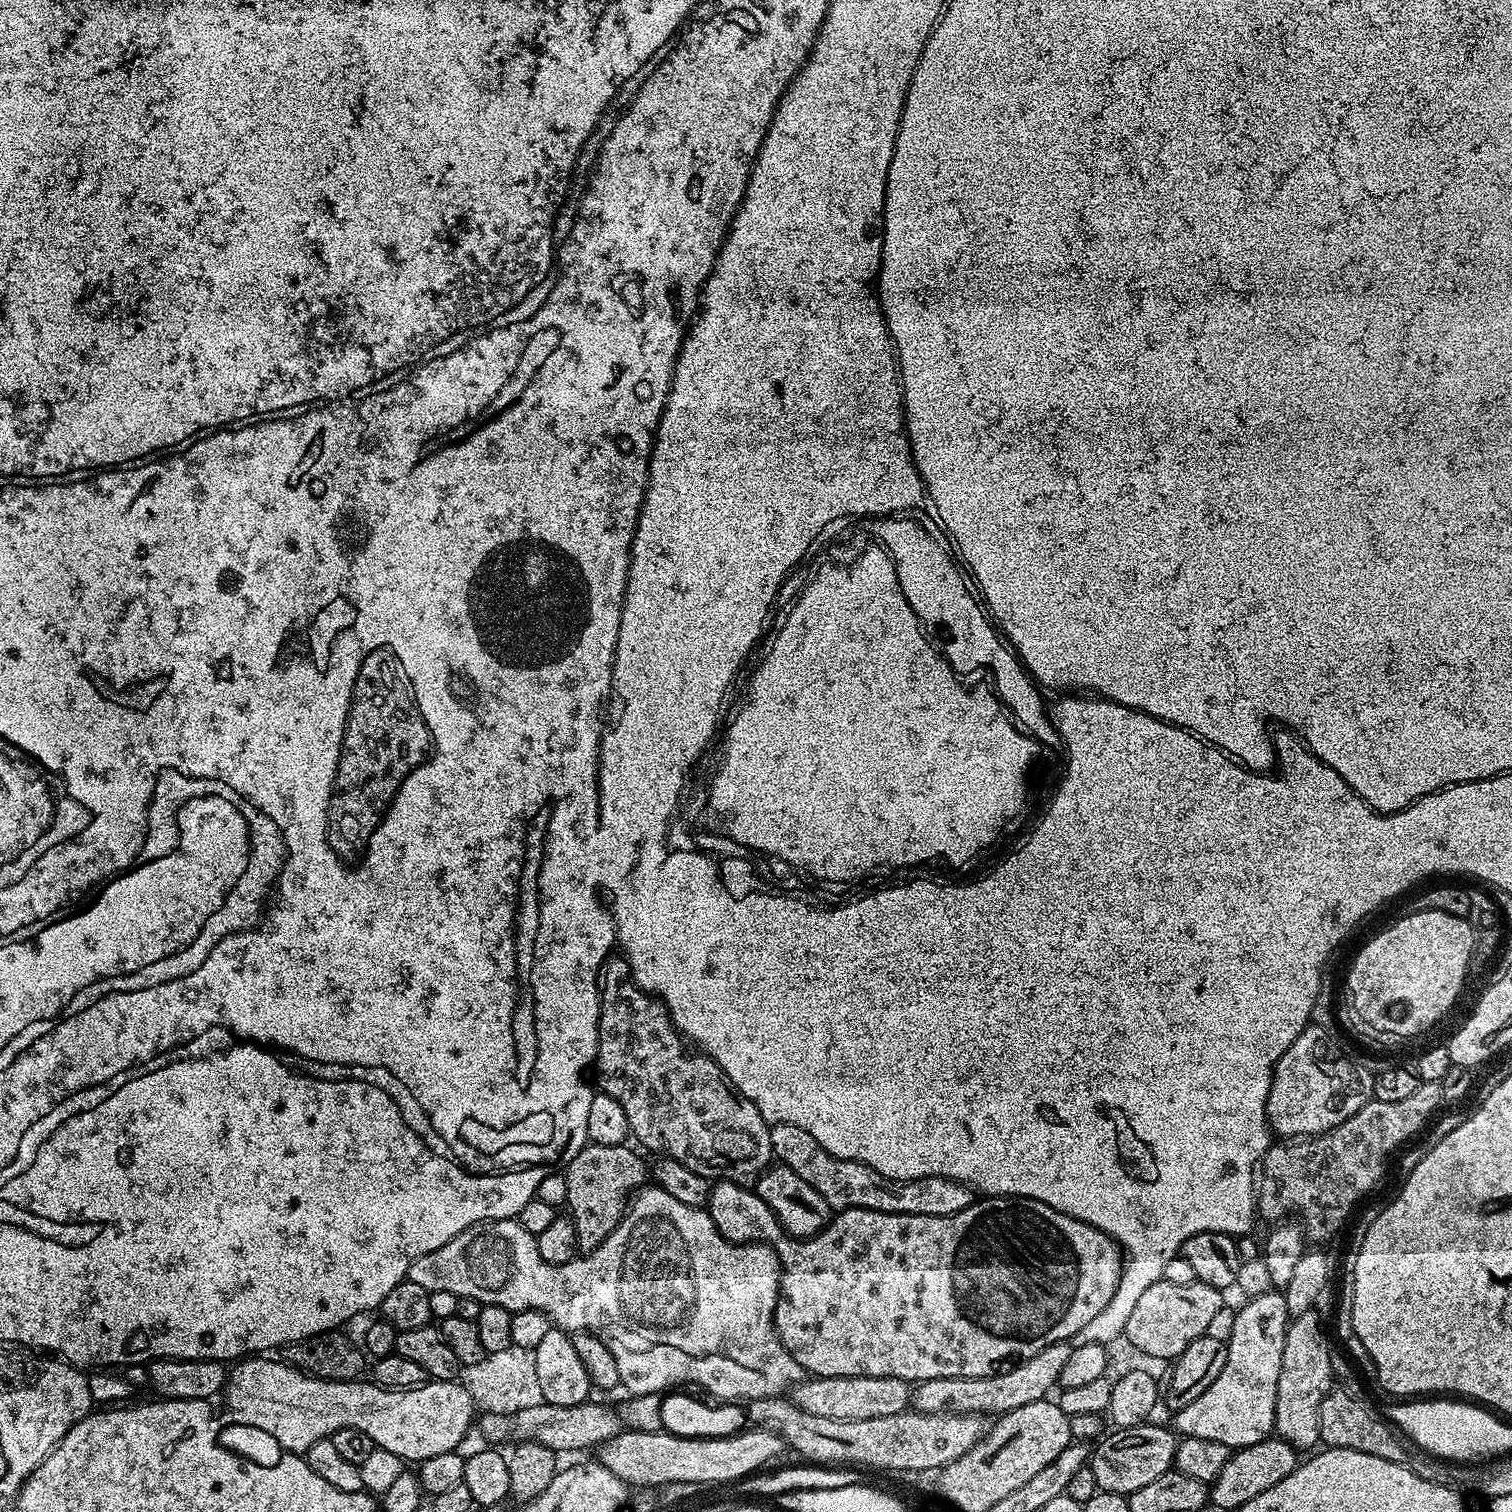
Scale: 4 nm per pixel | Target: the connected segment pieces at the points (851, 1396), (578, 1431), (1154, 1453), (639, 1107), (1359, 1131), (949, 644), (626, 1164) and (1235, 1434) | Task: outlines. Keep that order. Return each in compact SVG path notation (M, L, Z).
M817 1376L803 1379L795 1385L791 1389L790 1399L802 1410L806 1410L806 1414L818 1414L818 1418L862 1422L862 1418L890 1418L890 1414L909 1411L914 1400L914 1392L909 1381L893 1376Z
M585 1402L578 1406L554 1406L541 1403L530 1409L520 1409L512 1415L503 1416L492 1412L485 1412L479 1417L478 1432L485 1436L485 1441L500 1446L503 1440L513 1436L513 1441L523 1442L533 1440L546 1446L552 1452L580 1452L583 1448L595 1449L597 1446L612 1440L622 1431L620 1416L615 1407L607 1408L604 1404Z
M1152 1423L1109 1431L1095 1445L1097 1448L1091 1453L1090 1466L1096 1475L1099 1491L1129 1496L1134 1490L1142 1490L1142 1486L1154 1482L1154 1478L1162 1478L1162 1474L1173 1471L1178 1447L1177 1433L1171 1427L1163 1428Z
M609 954L602 962L599 986L600 1021L598 1022L598 1050L596 1051L596 1063L594 1065L594 1073L596 1072L597 1080L595 1080L595 1083L598 1085L599 1091L610 1094L610 1098L618 1098L618 1103L621 1104L622 1110L626 1113L626 1122L628 1123L631 1139L633 1141L636 1139L637 1142L635 1141L635 1143L641 1149L649 1148L652 1152L660 1152L656 1154L663 1154L667 1159L676 1160L682 1166L686 1166L686 1170L694 1170L694 1174L704 1176L710 1182L732 1180L736 1184L745 1186L755 1185L756 1179L763 1174L774 1160L772 1147L770 1146L770 1125L762 1118L762 1114L758 1114L758 1106L754 1106L754 1102L747 1100L732 1087L732 1084L726 1078L726 1074L710 1057L703 1054L687 1056L684 1053L684 1047L686 1047L685 1041L672 1024L672 1019L670 1018L668 1009L664 1006L663 1000L651 996L648 992L644 992L633 982L632 971L623 955Z
M1421 1082L1418 1090L1398 1102L1382 1102L1371 1099L1358 1110L1358 1114L1350 1114L1346 1122L1334 1126L1334 1130L1323 1132L1317 1136L1303 1138L1280 1138L1269 1143L1266 1154L1260 1159L1256 1173L1256 1210L1261 1217L1280 1222L1285 1218L1295 1218L1304 1235L1313 1245L1324 1246L1331 1236L1340 1232L1340 1227L1348 1220L1348 1215L1356 1208L1356 1203L1367 1192L1372 1192L1380 1184L1384 1171L1388 1168L1388 1159L1407 1142L1411 1136L1425 1131L1424 1123L1441 1106L1440 1085L1436 1082Z
M893 514L888 519L889 527L876 528L877 535L880 535L879 543L896 562L898 582L902 586L902 594L906 594L906 602L910 602L914 614L922 618L922 622L926 622L930 629L938 630L942 647L948 651L950 665L962 670L987 666L988 652L996 652L996 648L1005 643L998 635L997 625L978 599L977 589L965 569L952 561L953 553L948 553L934 533L927 532L910 517L908 514Z
M589 1142L563 1169L568 1199L566 1212L574 1222L576 1247L581 1253L590 1253L606 1242L608 1235L619 1226L630 1197L645 1187L649 1179L649 1165L644 1165L643 1158L639 1156L641 1153L635 1147L628 1147L627 1143L602 1146Z
M1271 1290L1260 1297L1245 1299L1236 1308L1234 1334L1228 1339L1226 1366L1209 1388L1190 1406L1175 1413L1174 1428L1181 1437L1206 1438L1222 1442L1230 1450L1254 1446L1269 1439L1276 1426L1276 1399L1282 1374L1282 1350L1290 1317L1283 1291Z

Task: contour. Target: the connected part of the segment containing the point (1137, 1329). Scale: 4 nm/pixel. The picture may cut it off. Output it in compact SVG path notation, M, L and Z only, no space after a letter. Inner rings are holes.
M1164 1279L1154 1282L1154 1286L1150 1286L1138 1298L1138 1303L1126 1322L1123 1339L1129 1340L1144 1356L1153 1356L1156 1360L1168 1360L1167 1362L1175 1361L1182 1350L1190 1346L1190 1342L1207 1333L1214 1314L1225 1307L1224 1296L1221 1289L1209 1284L1197 1282L1190 1286L1174 1286L1174 1282L1166 1282Z

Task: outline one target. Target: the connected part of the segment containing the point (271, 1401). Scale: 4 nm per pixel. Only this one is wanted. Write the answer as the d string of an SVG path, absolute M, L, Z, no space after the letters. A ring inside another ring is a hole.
M244 1358L231 1369L227 1383L252 1384L252 1376L264 1376L264 1400L260 1400L260 1396L252 1396L252 1400L248 1400L248 1404L244 1404L244 1408L248 1408L249 1418L264 1420L264 1418L272 1418L270 1414L288 1414L288 1420L280 1420L280 1422L276 1420L276 1428L280 1428L280 1430L278 1430L278 1436L280 1436L281 1439L284 1440L284 1444L288 1445L290 1448L303 1449L306 1452L310 1446L314 1446L314 1442L329 1439L338 1430L342 1430L343 1428L357 1428L358 1430L370 1434L370 1438L376 1443L377 1449L384 1449L389 1451L390 1454L398 1455L404 1462L410 1462L410 1460L413 1460L413 1462L429 1460L430 1458L434 1458L434 1454L446 1454L447 1452L457 1451L457 1449L461 1447L459 1444L467 1438L468 1431L470 1431L471 1428L473 1431L474 1421L478 1416L478 1407L472 1400L472 1396L468 1392L468 1389L466 1389L463 1383L457 1382L456 1380L429 1379L427 1382L420 1384L416 1388L393 1390L391 1388L381 1388L380 1385L375 1382L363 1384L363 1379L360 1378L355 1380L320 1380L316 1376L309 1376L307 1372L302 1372L298 1368L291 1368L288 1364L284 1364L281 1360L275 1358Z

